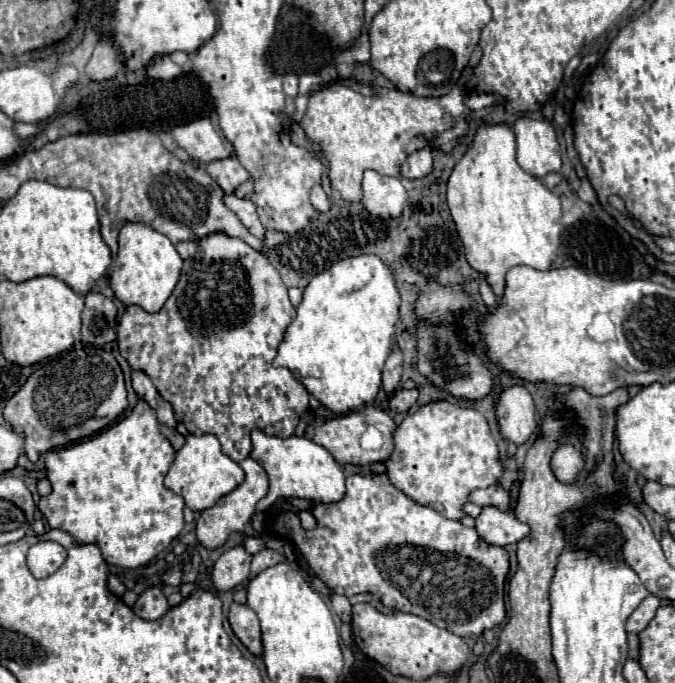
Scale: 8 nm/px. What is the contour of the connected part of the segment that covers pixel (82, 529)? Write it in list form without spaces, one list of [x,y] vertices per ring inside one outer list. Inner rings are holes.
[[[140,399],[132,413],[112,429],[102,431],[98,437],[90,437],[46,453],[44,463],[48,481],[52,483],[52,493],[40,499],[38,509],[48,519],[50,527],[68,531],[78,543],[96,543],[108,565],[126,569],[146,565],[158,553],[162,553],[184,527],[184,499],[164,485],[164,477],[174,461],[174,453],[176,451],[172,449],[170,441],[158,431],[156,413]]]

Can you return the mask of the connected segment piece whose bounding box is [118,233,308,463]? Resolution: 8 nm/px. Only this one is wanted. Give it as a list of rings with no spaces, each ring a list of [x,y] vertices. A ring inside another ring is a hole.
[[[216,233],[198,241],[198,253],[184,261],[182,277],[158,313],[146,313],[138,305],[126,307],[118,323],[118,349],[132,371],[142,371],[152,379],[160,395],[172,405],[176,421],[184,423],[192,435],[216,435],[222,443],[222,451],[240,463],[252,451],[252,429],[262,429],[266,435],[290,437],[294,435],[300,415],[308,409],[308,391],[304,385],[298,383],[288,369],[272,365],[284,329],[294,315],[296,309],[272,263],[242,239]],[[202,309],[232,311],[218,311],[218,323],[214,327],[204,327]]]

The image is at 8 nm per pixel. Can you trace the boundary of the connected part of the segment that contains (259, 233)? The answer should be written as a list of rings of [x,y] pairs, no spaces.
[[[226,195],[224,203],[226,203],[228,209],[232,209],[240,217],[240,221],[248,227],[248,231],[252,235],[256,235],[258,239],[264,237],[264,227],[262,227],[260,219],[258,219],[256,205],[250,199],[238,199],[236,195]]]

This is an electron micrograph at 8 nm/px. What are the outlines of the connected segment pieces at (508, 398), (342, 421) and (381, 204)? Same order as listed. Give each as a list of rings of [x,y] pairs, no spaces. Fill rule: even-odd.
[[[514,385],[500,395],[496,403],[496,417],[500,435],[514,445],[526,443],[538,429],[534,401],[522,385]]]
[[[362,407],[358,411],[352,411],[352,413],[346,413],[346,415],[338,415],[338,417],[330,417],[330,419],[316,419],[308,429],[306,429],[306,437],[312,439],[314,443],[322,445],[328,453],[334,455],[334,459],[340,463],[340,465],[346,465],[346,463],[352,463],[352,465],[366,465],[366,463],[376,463],[376,461],[386,461],[390,455],[392,455],[392,435],[394,435],[394,421],[390,419],[390,415],[382,409],[376,409],[376,407]],[[368,427],[376,427],[380,433],[382,433],[382,447],[376,449],[376,451],[368,451],[368,449],[362,449],[360,445],[360,439],[362,435],[366,433]]]
[[[366,171],[362,179],[362,205],[370,215],[380,215],[382,219],[396,219],[402,215],[404,203],[408,201],[406,189],[400,177],[378,175],[376,171]]]

